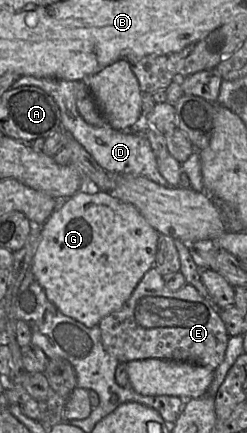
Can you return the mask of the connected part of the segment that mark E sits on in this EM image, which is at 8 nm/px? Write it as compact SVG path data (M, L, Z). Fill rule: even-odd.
M154 266L144 274L124 305L100 321L99 328L104 349L120 363L160 358L191 362L214 370L224 358L229 338L219 314L194 286L186 283L178 290L170 290Z

